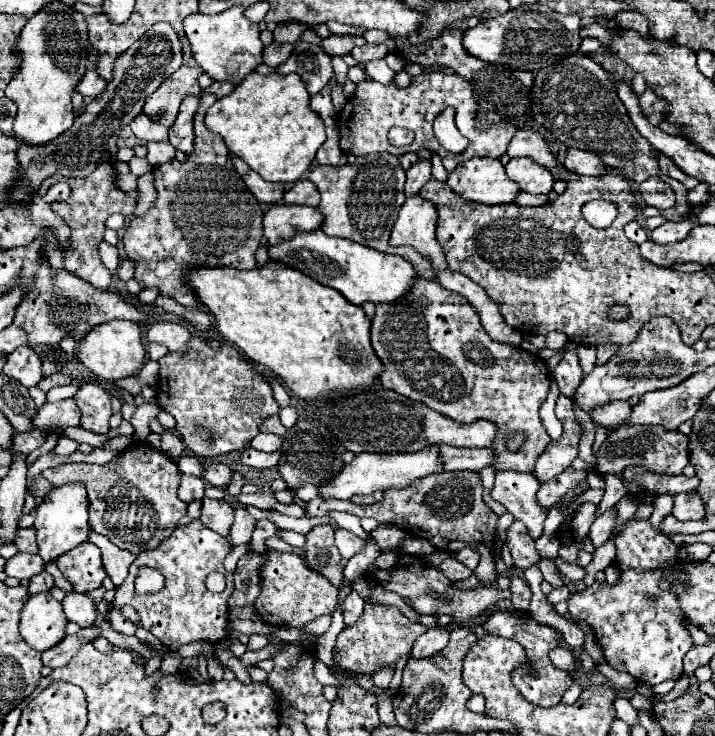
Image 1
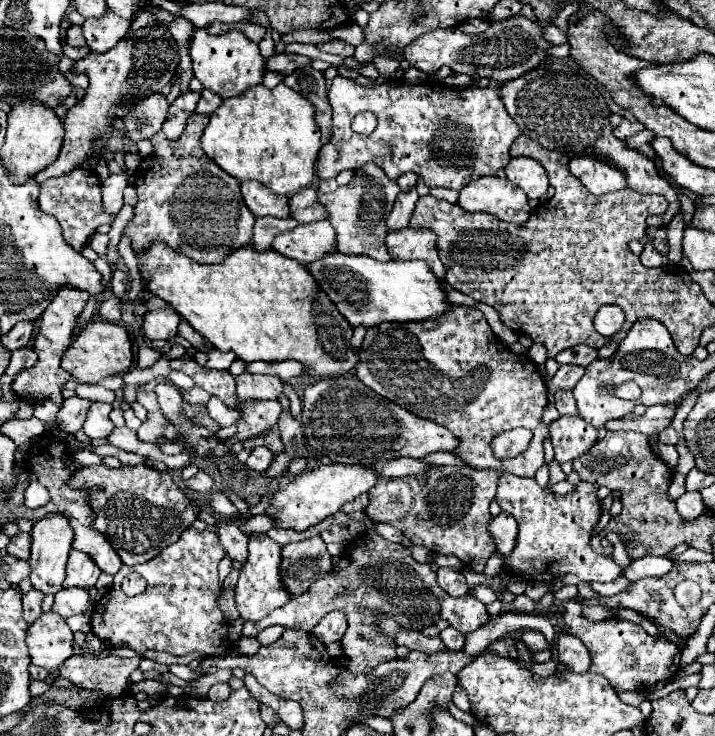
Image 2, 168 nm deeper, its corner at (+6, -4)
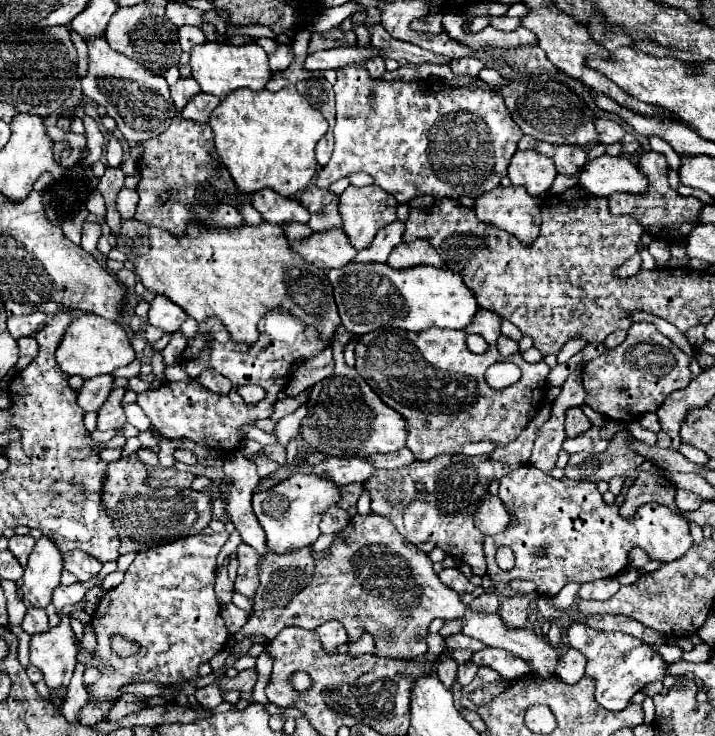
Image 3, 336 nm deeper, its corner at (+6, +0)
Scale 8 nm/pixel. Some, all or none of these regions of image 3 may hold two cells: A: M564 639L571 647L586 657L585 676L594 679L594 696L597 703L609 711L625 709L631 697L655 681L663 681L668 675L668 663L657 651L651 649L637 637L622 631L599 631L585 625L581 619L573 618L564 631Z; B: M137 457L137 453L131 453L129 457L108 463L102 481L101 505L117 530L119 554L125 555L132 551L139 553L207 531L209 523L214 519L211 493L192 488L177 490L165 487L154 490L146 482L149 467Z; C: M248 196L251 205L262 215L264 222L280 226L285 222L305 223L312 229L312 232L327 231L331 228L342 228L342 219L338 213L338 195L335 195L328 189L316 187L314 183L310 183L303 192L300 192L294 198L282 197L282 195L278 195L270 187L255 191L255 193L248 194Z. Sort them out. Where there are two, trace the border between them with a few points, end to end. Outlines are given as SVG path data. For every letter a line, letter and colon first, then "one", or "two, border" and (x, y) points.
A: one
B: one
C: two, border (297, 197), (296, 199), (308, 212), (309, 218), (306, 223)

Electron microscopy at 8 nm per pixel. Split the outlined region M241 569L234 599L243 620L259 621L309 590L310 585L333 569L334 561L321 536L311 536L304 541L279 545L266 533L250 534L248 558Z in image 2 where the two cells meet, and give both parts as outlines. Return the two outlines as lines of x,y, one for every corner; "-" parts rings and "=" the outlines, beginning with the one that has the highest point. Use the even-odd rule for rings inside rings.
257,531
250,534
248,558
240,571
234,592
237,610
243,620
259,621
292,599
291,594
285,591
281,583
281,548
282,545
272,541
266,533
=
321,536
290,542
281,548
281,583
292,598
309,590
310,585
333,569
334,561

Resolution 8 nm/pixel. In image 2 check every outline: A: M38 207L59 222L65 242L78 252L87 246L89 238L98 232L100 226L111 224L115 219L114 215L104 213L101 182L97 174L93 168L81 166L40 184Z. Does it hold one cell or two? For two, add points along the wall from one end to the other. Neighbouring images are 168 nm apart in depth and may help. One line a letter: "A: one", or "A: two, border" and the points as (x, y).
A: one

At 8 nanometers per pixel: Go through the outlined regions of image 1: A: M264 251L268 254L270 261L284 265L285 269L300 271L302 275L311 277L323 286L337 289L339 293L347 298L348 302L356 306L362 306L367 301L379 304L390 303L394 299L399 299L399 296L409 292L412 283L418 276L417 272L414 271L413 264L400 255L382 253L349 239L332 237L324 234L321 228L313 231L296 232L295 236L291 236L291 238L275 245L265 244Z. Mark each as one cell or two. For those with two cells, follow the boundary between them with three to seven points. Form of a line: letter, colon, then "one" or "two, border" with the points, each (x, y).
A: one

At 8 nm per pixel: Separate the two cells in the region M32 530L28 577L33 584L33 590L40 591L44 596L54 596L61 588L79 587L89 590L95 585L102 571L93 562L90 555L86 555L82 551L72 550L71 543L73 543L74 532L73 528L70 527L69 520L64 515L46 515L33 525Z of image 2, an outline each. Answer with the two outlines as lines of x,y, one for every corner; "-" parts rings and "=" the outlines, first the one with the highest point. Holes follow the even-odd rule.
50,514
34,524
32,530
28,577
33,584
33,590
40,591
44,596
54,596
63,588
66,578
66,565
74,538
73,528
70,527
69,520
64,515
=
71,550
66,565
63,588
79,587
89,590
95,585
101,572
90,555
86,555
82,551

